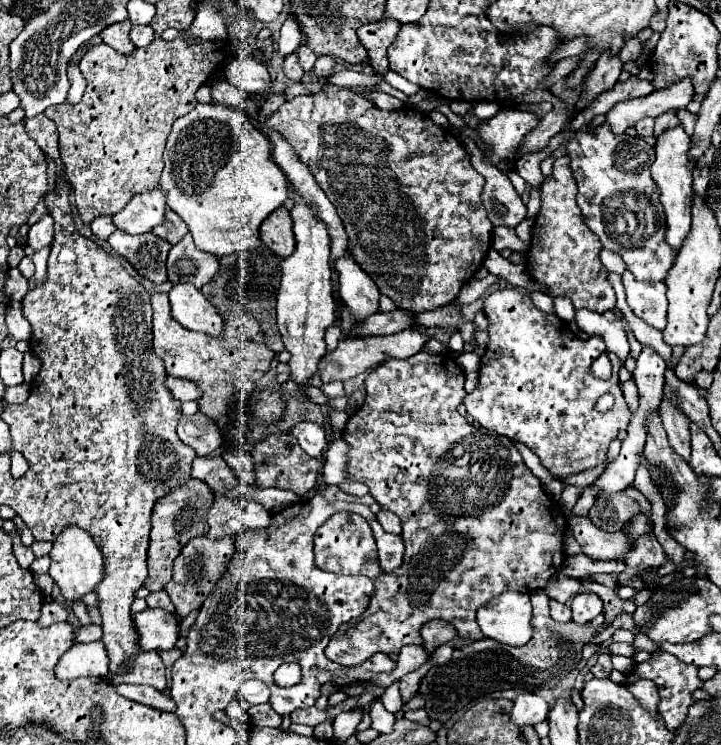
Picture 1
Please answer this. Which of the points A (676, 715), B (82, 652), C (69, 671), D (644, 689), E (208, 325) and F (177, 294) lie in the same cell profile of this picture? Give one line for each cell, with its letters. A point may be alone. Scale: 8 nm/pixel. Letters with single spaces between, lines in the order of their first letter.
A
B C
D
E F

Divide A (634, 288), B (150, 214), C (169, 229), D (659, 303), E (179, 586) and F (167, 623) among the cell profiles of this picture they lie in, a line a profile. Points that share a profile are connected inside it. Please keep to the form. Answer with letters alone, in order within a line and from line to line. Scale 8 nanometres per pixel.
A D
B
C
E
F

